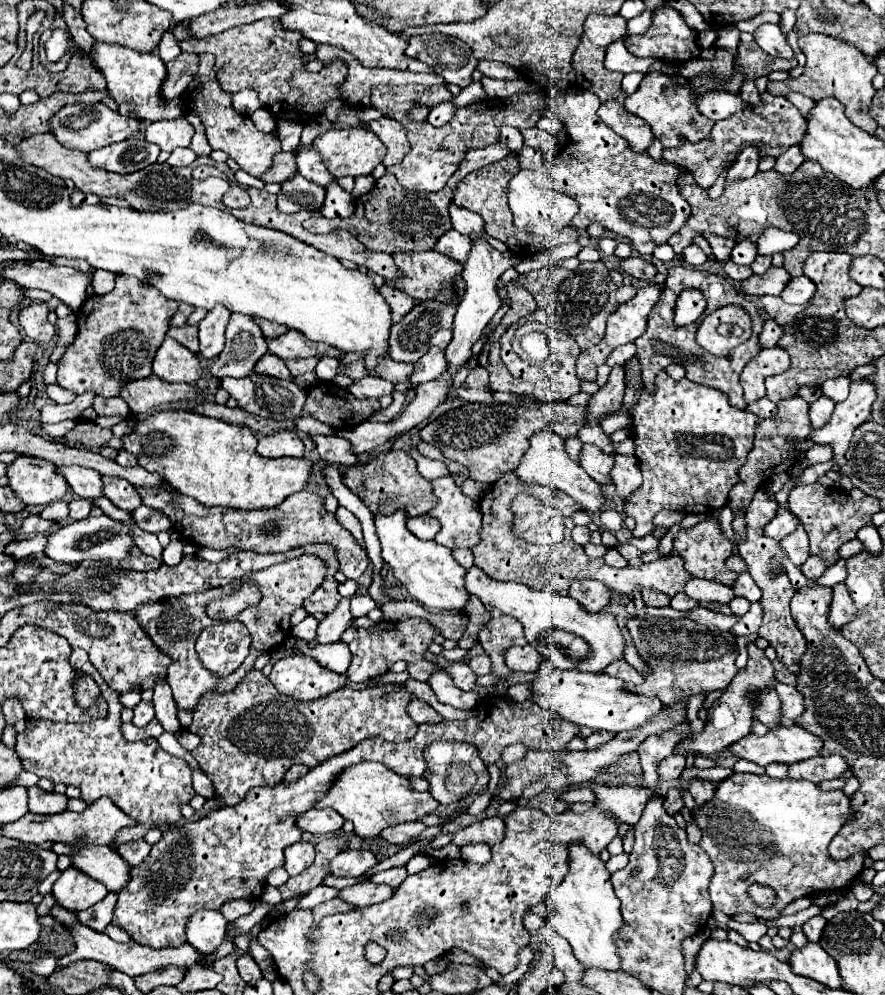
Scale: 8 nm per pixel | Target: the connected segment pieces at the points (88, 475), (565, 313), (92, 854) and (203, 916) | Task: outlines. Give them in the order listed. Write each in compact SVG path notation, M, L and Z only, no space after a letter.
M59 466L57 472L65 476L67 484L77 496L89 502L95 498L103 498L103 480L99 472L81 466Z
M601 260L599 262L581 262L579 268L573 272L561 270L557 266L533 270L527 274L525 280L517 280L517 284L525 286L533 294L533 298L537 302L535 320L549 324L555 330L569 330L569 332L581 330L575 334L575 340L581 350L591 348L603 340L607 318L623 302L631 300L637 292L633 286L617 288L611 282L609 270L605 268L605 264Z
M77 846L77 854L71 860L73 866L103 882L111 892L121 892L131 880L131 864L109 846Z
M199 910L187 924L187 942L197 952L211 954L225 940L227 920L219 910Z

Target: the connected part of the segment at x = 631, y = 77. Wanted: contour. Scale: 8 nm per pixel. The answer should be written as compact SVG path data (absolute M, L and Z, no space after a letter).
M631 72L631 74L625 74L625 76L623 76L623 82L621 82L623 92L625 92L625 94L633 94L633 92L637 90L637 86L639 86L641 78L643 78L643 74L641 74L641 72Z

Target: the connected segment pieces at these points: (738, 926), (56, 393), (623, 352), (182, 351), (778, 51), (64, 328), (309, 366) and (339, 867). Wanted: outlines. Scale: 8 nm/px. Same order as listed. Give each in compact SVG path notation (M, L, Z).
M732 919L728 925L731 930L740 933L748 942L758 942L759 939L767 933L765 924L754 923L739 923Z
M47 384L46 392L55 404L69 404L77 396L75 392L67 392L65 388L59 388L59 384Z
M631 342L631 344L625 344L625 346L619 346L619 348L613 350L611 356L607 358L607 366L611 366L611 368L617 366L617 364L623 366L633 354L635 354L635 344L633 344L633 342Z
M165 336L153 360L153 374L165 382L197 382L201 376L199 358L171 336Z
M761 24L757 30L755 30L755 42L771 56L777 56L777 58L787 58L787 60L793 60L795 58L795 52L791 50L791 46L787 44L787 38L783 36L781 28L775 26L775 24Z
M71 312L65 318L57 320L57 330L59 330L59 342L51 354L51 362L57 362L61 358L61 354L67 350L67 346L75 340L75 332L77 332L77 316Z
M317 356L313 358L299 358L299 360L287 360L287 368L291 370L293 376L299 376L299 374L305 374L305 372L313 372L315 370L315 364L319 362Z
M345 850L331 860L333 876L361 876L371 870L379 860L369 850Z

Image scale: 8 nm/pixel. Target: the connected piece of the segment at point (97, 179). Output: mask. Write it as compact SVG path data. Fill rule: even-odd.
M51 132L23 138L21 144L15 144L15 146L19 148L19 156L23 156L23 160L27 160L29 164L35 164L37 168L47 170L53 176L71 178L81 192L97 194L97 196L115 196L115 198L127 200L139 212L185 208L185 188L187 188L187 202L203 204L203 182L193 180L191 170L199 164L209 164L209 158L197 158L191 166L185 166L185 168L173 168L169 164L155 162L149 168L143 168L133 174L115 174L115 172L111 174L107 170L99 170L99 168L89 166L87 156L83 152L61 148Z

